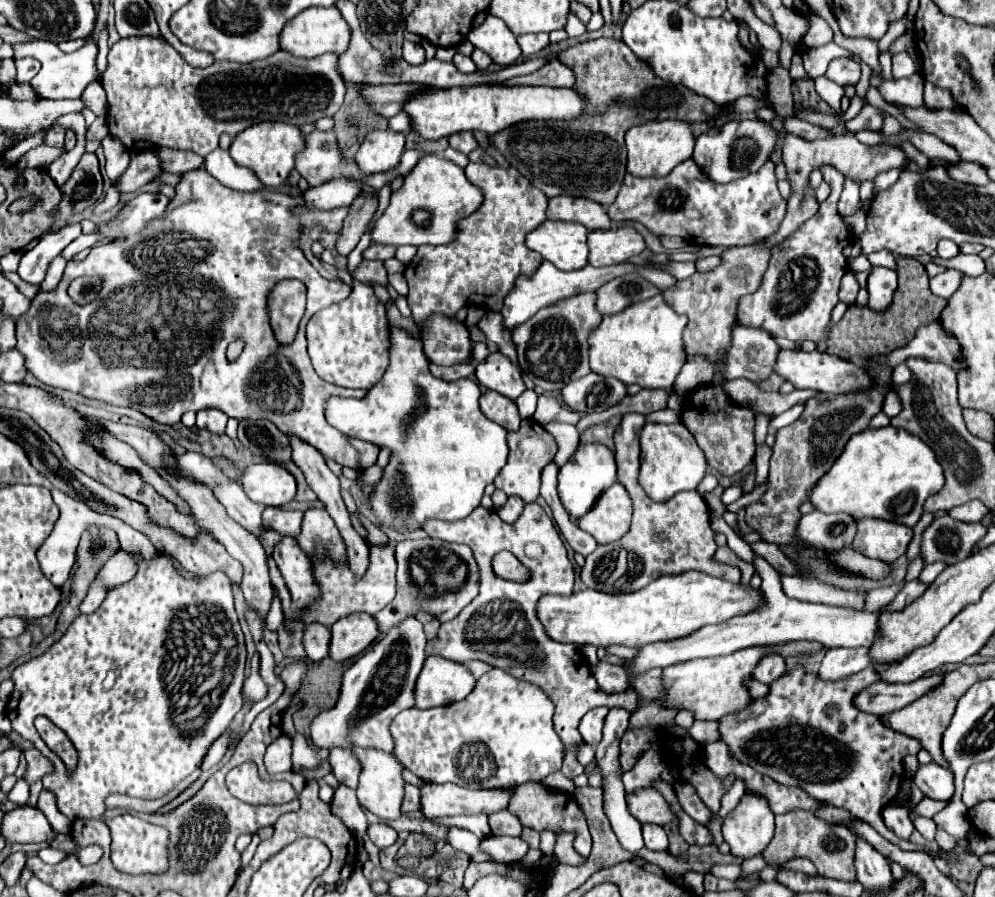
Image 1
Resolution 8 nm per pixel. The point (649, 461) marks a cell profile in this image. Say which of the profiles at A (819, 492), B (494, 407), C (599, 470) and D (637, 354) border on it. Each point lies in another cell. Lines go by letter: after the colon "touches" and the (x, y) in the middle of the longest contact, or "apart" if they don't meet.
A: apart
B: apart
C: apart
D: apart

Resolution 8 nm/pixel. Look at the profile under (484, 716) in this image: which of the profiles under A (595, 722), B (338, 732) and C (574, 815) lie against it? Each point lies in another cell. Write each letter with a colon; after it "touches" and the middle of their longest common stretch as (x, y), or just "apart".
A: apart
B: touches (391, 722)
C: touches (528, 782)

